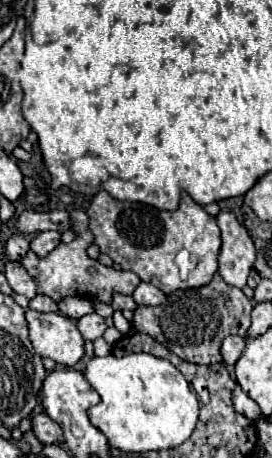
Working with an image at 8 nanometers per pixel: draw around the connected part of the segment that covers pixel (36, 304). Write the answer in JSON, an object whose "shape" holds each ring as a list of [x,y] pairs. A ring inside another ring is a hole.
{"shape":[[[37,294],[31,302],[29,302],[29,308],[31,310],[37,310],[37,312],[57,312],[59,306],[55,300],[51,300],[49,296],[43,296],[43,294]]]}

